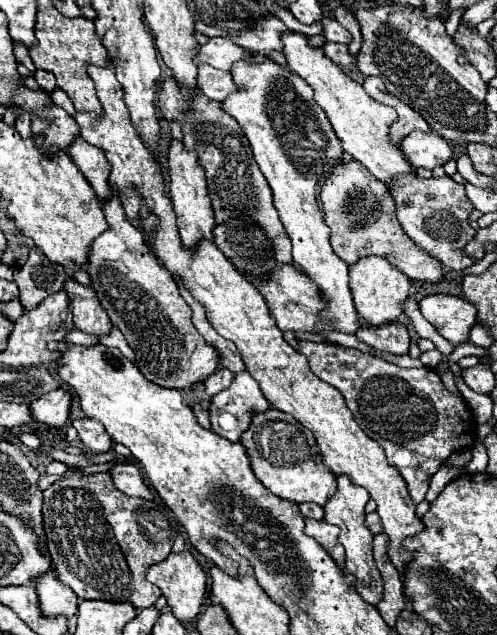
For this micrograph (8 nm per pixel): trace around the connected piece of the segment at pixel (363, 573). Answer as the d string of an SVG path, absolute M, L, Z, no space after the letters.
M338 476L338 490L336 494L326 502L324 506L324 520L328 524L336 524L340 528L340 536L338 542L344 546L346 550L346 574L352 574L354 580L354 590L372 606L378 606L378 602L382 600L382 578L378 568L374 566L374 558L372 558L372 532L364 526L364 506L368 502L368 492L362 486L356 486L350 482L350 478L346 476Z

